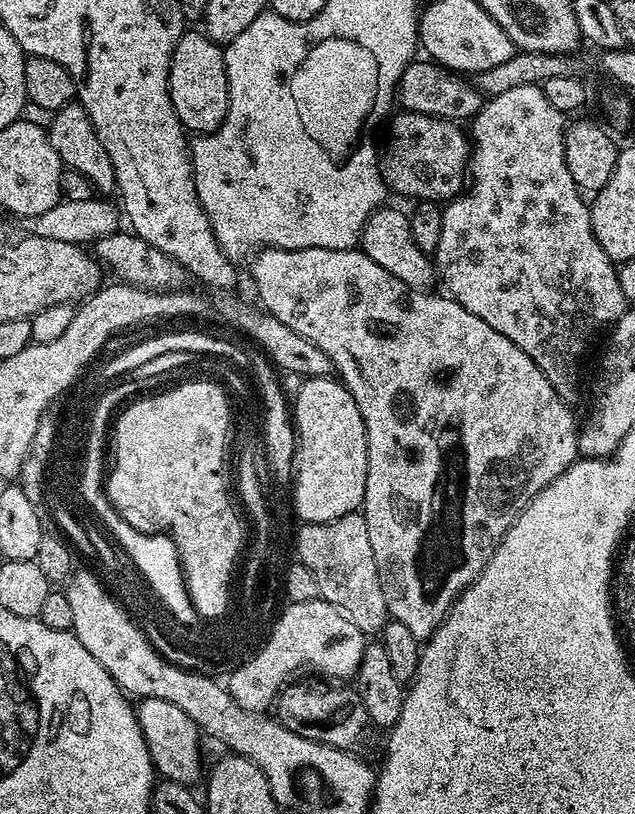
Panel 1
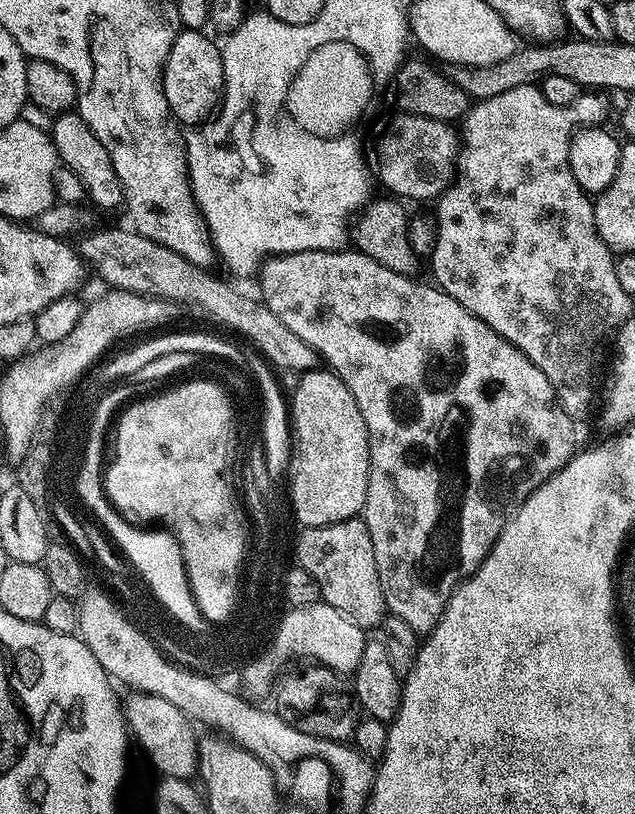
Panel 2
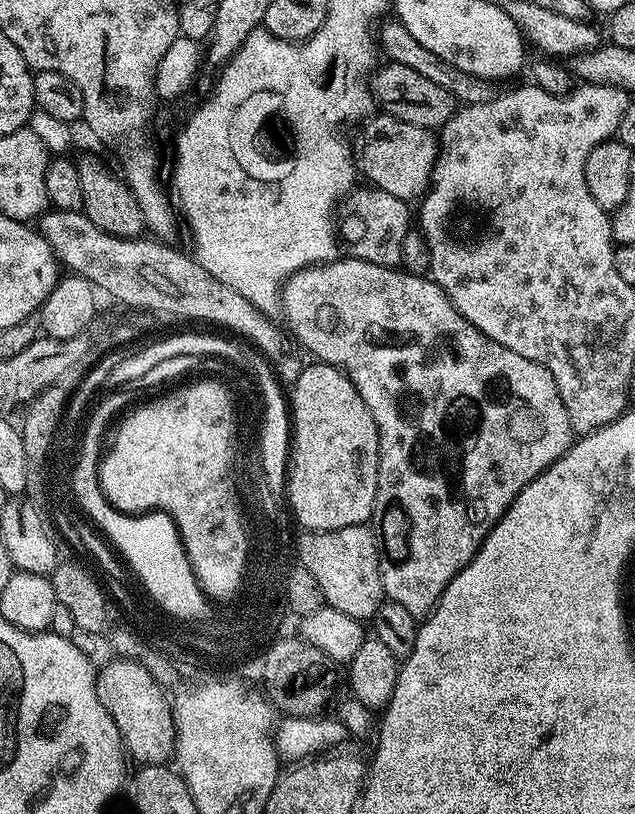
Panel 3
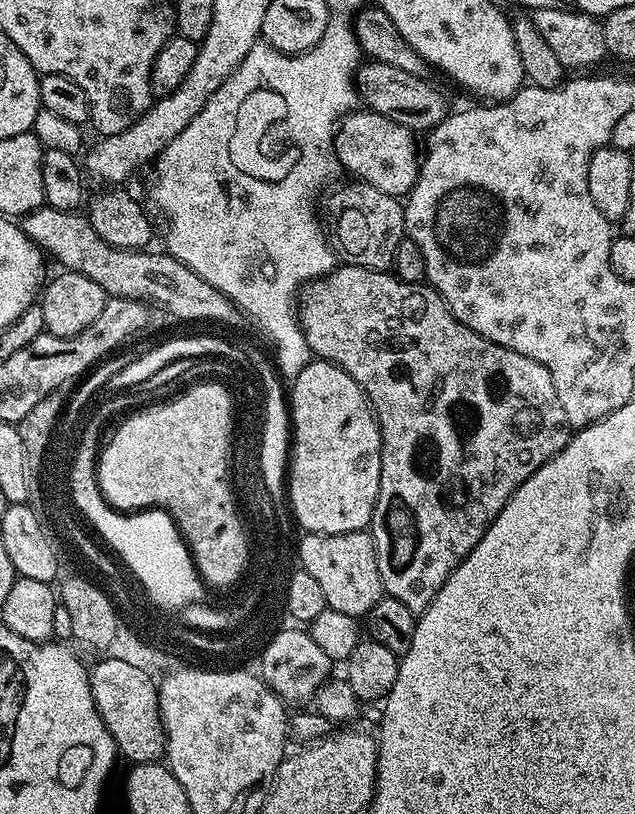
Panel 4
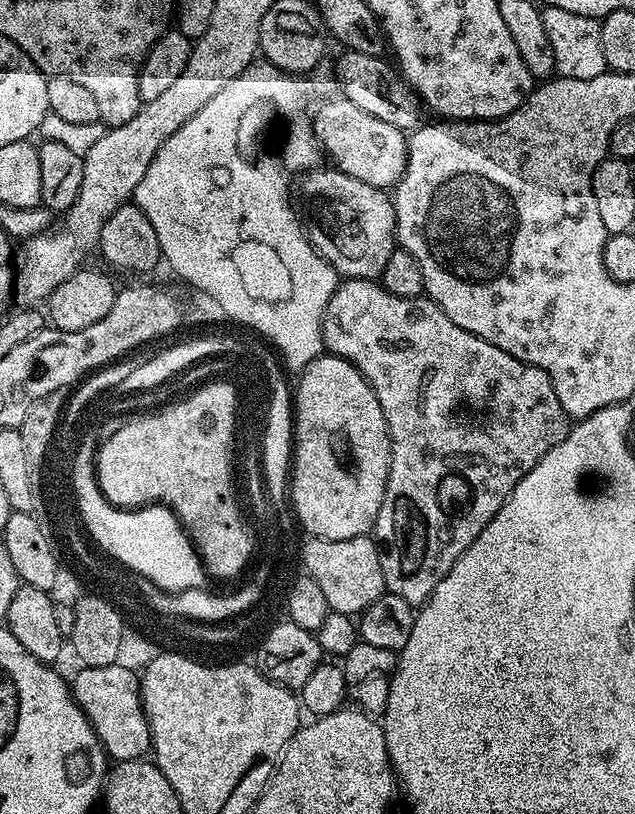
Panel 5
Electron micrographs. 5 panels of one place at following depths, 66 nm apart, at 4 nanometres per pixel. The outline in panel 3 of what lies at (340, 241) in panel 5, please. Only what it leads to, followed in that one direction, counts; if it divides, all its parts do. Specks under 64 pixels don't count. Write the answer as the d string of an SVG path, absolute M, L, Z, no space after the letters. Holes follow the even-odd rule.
M371 186L357 187L344 197L338 208L338 236L346 247L347 255L354 260L374 262L378 266L396 268L402 258L402 238L410 226L409 201L394 198L386 190Z

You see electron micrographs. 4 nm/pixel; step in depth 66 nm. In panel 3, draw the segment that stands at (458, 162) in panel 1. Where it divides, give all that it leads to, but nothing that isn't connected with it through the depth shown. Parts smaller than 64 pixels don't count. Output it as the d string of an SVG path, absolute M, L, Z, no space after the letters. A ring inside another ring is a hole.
M387 114L379 115L373 115L359 129L360 144L358 140L354 148L359 175L368 176L367 183L371 187L386 190L386 194L394 194L394 198L402 198L409 202L419 201L428 191L432 182L432 170L436 167L437 133L431 128L414 126Z

